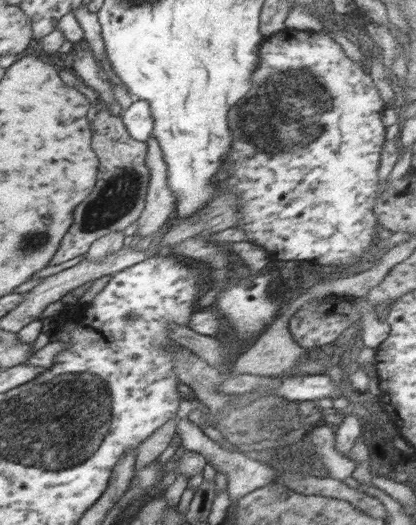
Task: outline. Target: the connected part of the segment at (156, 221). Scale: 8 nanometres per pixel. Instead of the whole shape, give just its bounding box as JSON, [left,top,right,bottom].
[136,136,175,238]

